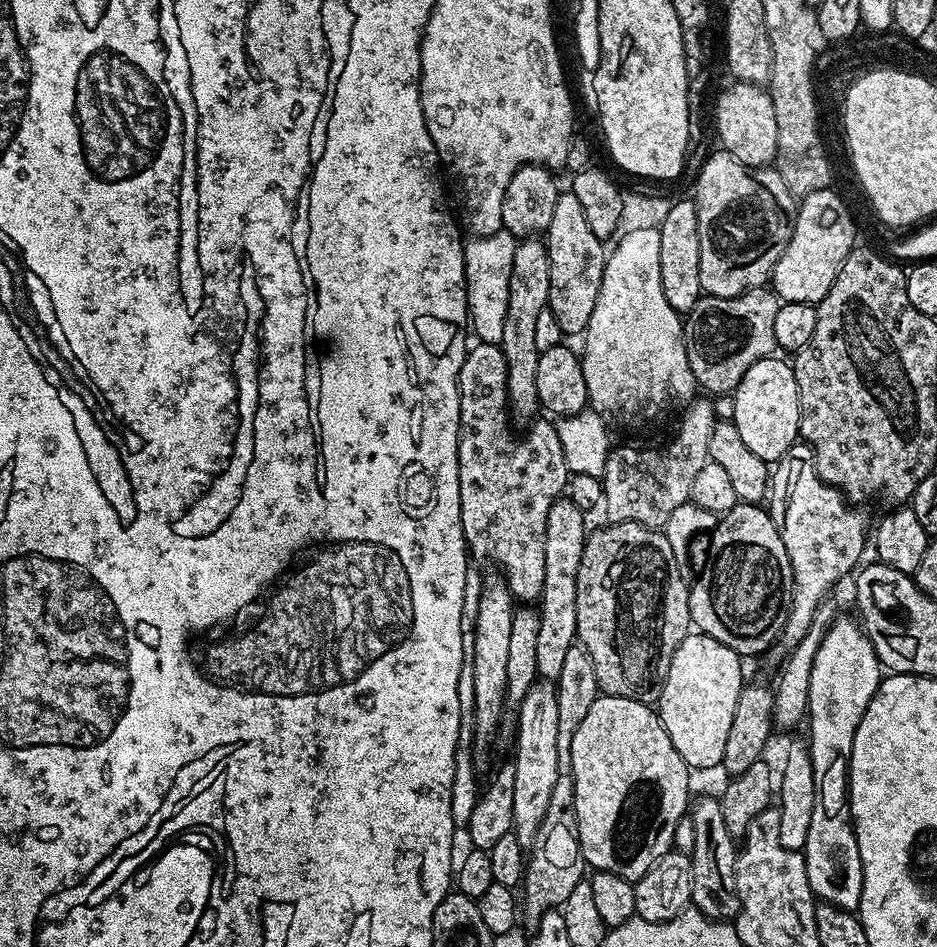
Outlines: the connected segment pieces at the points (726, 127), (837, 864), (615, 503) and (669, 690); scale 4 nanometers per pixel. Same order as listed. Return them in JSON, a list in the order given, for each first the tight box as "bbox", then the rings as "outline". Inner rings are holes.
[{"bbox":[716,83,778,168],"outline":[[[729,83],[729,88],[716,100],[716,132],[720,135],[719,147],[729,152],[738,162],[751,168],[763,168],[776,159],[778,150],[778,118],[774,118],[774,102],[771,91],[759,84]]]},{"bbox":[803,614,882,912],"outline":[[[840,614],[832,621],[818,646],[818,654],[814,654],[814,670],[810,672],[806,743],[814,766],[816,797],[803,853],[806,878],[817,901],[856,912],[864,875],[862,854],[858,854],[858,838],[852,825],[852,807],[848,804],[848,763],[858,722],[862,722],[862,714],[866,714],[866,706],[870,706],[880,685],[882,665],[868,635],[849,616]]]},{"bbox":[602,398,717,529],"outline":[[[697,398],[688,405],[680,420],[676,437],[665,448],[618,448],[613,447],[606,458],[602,483],[604,499],[602,509],[613,524],[638,522],[647,528],[663,529],[664,524],[678,510],[689,503],[690,486],[694,478],[708,464],[710,434],[717,418],[712,409],[712,400]]]},{"bbox":[658,630,746,769],"outline":[[[696,630],[674,650],[674,658],[670,658],[670,674],[666,674],[666,682],[662,686],[662,694],[658,701],[658,715],[666,734],[670,734],[670,742],[674,742],[674,750],[682,754],[689,769],[717,768],[724,763],[726,754],[726,737],[730,734],[730,722],[734,718],[734,706],[738,706],[738,694],[744,688],[746,677],[740,669],[742,658],[730,646],[722,646],[705,632]]]}]

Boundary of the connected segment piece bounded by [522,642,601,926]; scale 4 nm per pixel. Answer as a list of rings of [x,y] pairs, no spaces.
[[[579,642],[570,646],[562,674],[554,683],[558,698],[558,782],[554,782],[550,806],[546,806],[546,818],[542,818],[542,826],[530,849],[522,881],[522,916],[532,926],[539,922],[542,914],[559,909],[566,898],[570,898],[574,886],[578,886],[586,876],[584,855],[576,837],[576,811],[572,809],[574,778],[570,762],[570,742],[574,742],[574,730],[578,730],[578,722],[586,718],[586,710],[590,710],[597,696],[601,695],[598,674],[594,674],[594,658],[590,658],[586,646]]]

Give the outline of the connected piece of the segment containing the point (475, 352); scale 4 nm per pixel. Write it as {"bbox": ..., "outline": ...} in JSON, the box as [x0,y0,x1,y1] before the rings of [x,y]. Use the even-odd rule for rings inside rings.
{"bbox":[458,342,570,601],"outline":[[[476,342],[469,347],[458,374],[458,398],[458,494],[464,543],[468,545],[473,561],[493,560],[501,568],[502,579],[517,601],[539,601],[546,570],[546,518],[550,515],[550,506],[565,495],[570,479],[558,430],[551,419],[540,418],[527,429],[528,444],[516,444],[512,437],[514,424],[508,410],[506,358],[499,344]]]}

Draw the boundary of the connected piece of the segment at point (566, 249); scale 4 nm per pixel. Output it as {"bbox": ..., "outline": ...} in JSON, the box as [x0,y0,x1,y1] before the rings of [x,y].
{"bbox":[546,190,606,333],"outline":[[[571,190],[560,193],[554,206],[554,218],[550,218],[546,243],[550,258],[550,298],[547,308],[552,311],[554,318],[558,318],[561,333],[583,333],[590,322],[590,314],[594,314],[598,290],[602,290],[606,244],[596,237],[594,230],[590,230],[586,213]]]}

